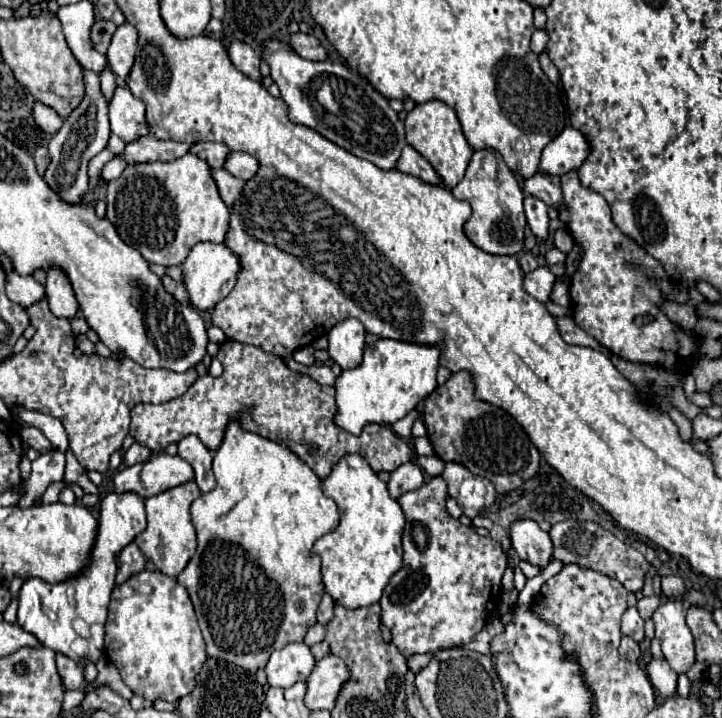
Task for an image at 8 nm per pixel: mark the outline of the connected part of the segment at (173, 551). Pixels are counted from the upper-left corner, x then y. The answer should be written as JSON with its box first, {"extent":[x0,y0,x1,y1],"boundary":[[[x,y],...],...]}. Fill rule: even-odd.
{"extent":[136,482,202,578],"boundary":[[[186,482],[176,488],[170,488],[166,492],[160,492],[156,496],[146,498],[146,512],[148,512],[148,526],[144,532],[136,536],[136,544],[140,546],[142,554],[154,562],[154,566],[170,576],[176,578],[192,558],[196,550],[196,532],[190,520],[190,504],[200,496],[202,492],[198,490],[196,482]]]}

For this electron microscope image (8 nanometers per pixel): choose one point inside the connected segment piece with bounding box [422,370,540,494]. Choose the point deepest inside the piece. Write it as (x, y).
(488, 441)

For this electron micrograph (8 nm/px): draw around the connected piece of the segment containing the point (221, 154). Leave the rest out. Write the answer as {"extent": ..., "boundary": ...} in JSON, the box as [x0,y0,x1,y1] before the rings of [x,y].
{"extent":[190,142,230,168],"boundary":[[[196,142],[190,146],[190,152],[196,154],[198,158],[204,158],[204,162],[208,162],[208,166],[222,168],[230,150],[228,150],[228,146],[218,144],[218,142]]]}

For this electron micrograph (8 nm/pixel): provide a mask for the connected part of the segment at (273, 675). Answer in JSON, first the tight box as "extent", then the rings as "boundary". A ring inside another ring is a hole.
{"extent":[264,642,316,688],"boundary":[[[298,642],[298,644],[288,644],[282,650],[274,650],[264,670],[270,686],[290,688],[294,682],[306,680],[314,664],[316,660],[310,648],[304,642]]]}

